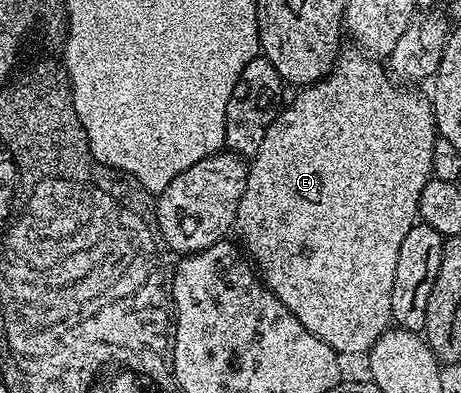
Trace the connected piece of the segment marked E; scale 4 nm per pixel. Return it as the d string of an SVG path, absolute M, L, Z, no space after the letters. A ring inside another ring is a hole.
M361 50L353 51L343 51L334 63L332 71L323 80L303 87L299 91L302 93L291 104L289 101L278 113L272 126L268 126L268 134L264 134L260 150L249 161L250 173L246 179L244 198L240 198L233 227L236 236L238 232L237 239L241 247L256 265L256 272L262 283L272 290L272 294L276 294L276 298L280 298L280 302L284 302L284 306L288 306L288 310L292 310L292 314L296 314L296 318L300 318L300 322L309 332L318 336L328 346L332 346L335 352L343 357L354 356L357 352L369 353L370 347L391 327L392 282L396 278L396 257L400 254L400 242L404 242L408 230L412 230L418 220L420 194L432 178L432 154L434 144L440 138L438 127L434 125L431 101L427 97L425 100L424 97L409 92L406 89L409 87L395 83L391 73L383 65L382 69L377 59L367 56Z

